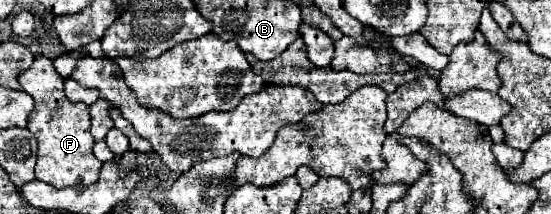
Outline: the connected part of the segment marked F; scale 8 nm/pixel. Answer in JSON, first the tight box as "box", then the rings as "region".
{"box":[19,56,101,188],"region":[[[37,56],[33,66],[27,68],[19,78],[21,90],[35,100],[35,108],[29,114],[27,128],[39,142],[35,176],[55,188],[67,186],[91,186],[99,180],[101,162],[93,156],[93,136],[89,132],[89,106],[83,102],[69,102],[63,94],[63,78],[55,72],[53,62],[45,56]]]}

